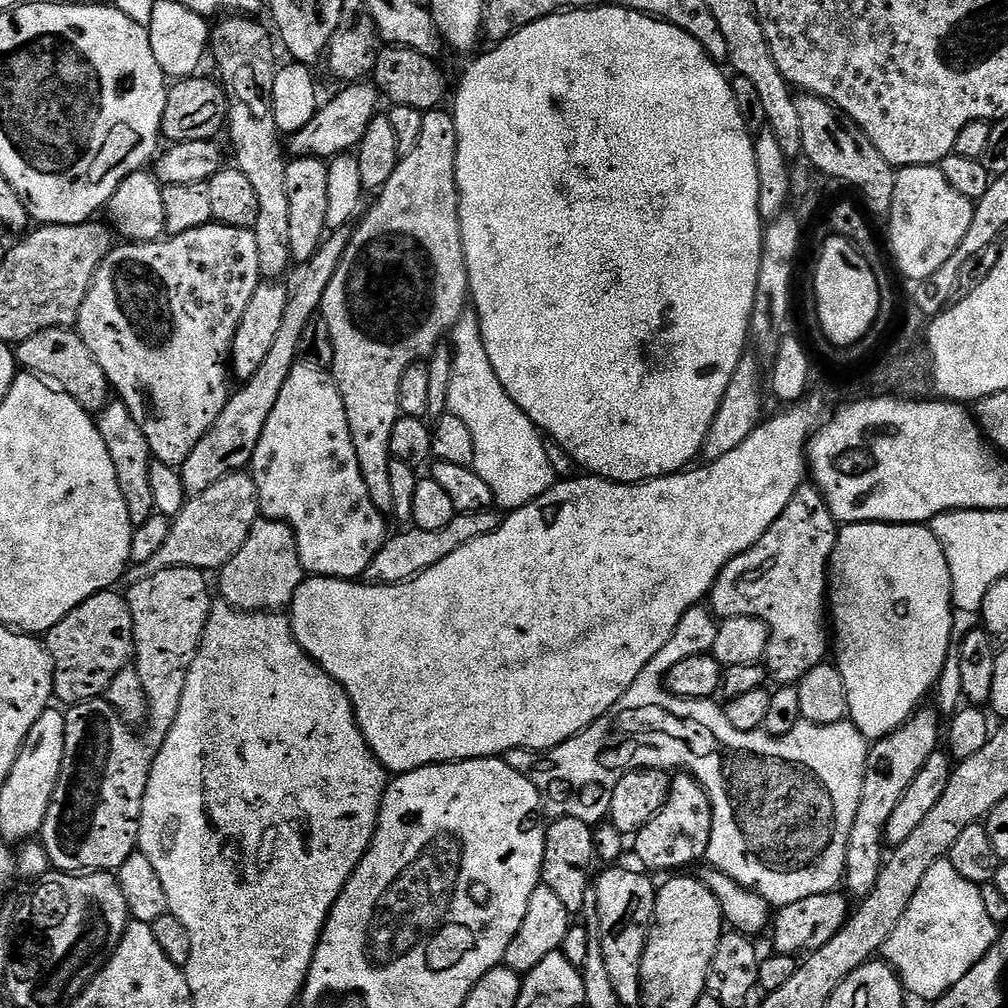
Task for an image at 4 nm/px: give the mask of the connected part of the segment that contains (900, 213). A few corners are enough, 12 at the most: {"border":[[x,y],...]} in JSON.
{"border":[[939,167],[899,169],[886,217],[911,282],[962,246],[973,201]]}

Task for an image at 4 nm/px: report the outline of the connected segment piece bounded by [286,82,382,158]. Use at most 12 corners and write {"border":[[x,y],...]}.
{"border":[[352,82],[287,137],[293,157],[335,158],[362,142],[381,93]]}

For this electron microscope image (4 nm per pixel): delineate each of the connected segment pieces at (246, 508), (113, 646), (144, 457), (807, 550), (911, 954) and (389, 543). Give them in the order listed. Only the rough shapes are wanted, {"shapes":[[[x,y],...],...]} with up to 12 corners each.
{"shapes":[[[241,470],[191,497],[164,545],[127,569],[223,568],[260,515]],[[99,592],[51,628],[55,699],[101,699],[133,663],[132,609]],[[118,398],[96,429],[133,525],[156,512],[150,442]],[[815,483],[720,571],[717,617],[768,627],[795,686],[830,652],[838,522]],[[926,870],[882,956],[945,996],[996,945],[979,887]],[[492,508],[389,535],[363,579],[400,584],[498,530]]]}

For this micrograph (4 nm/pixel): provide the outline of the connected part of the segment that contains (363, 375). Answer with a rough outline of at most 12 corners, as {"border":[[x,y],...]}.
{"border":[[451,111],[422,118],[320,312],[391,513],[398,382],[470,300]]}

